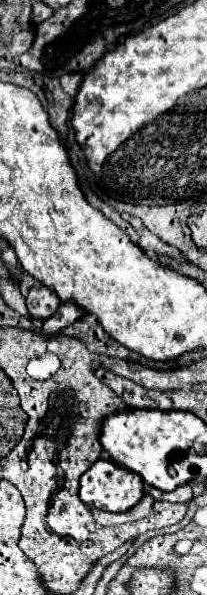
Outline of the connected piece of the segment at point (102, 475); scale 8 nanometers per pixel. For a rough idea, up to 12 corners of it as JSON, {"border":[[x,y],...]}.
{"border":[[98,460],[80,478],[90,508],[126,512],[144,496],[136,472]]}

